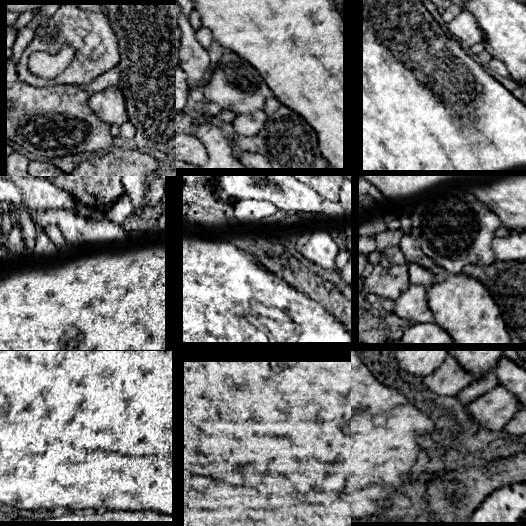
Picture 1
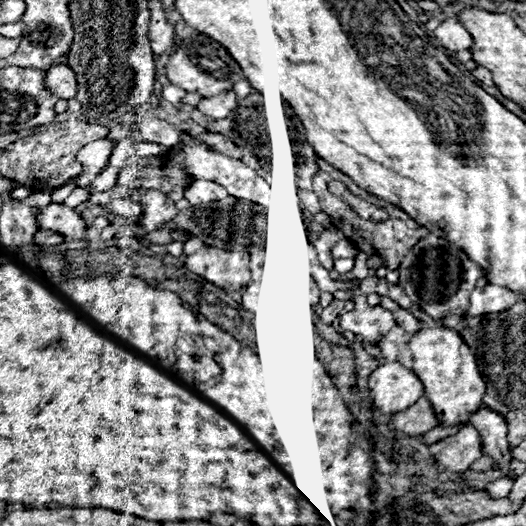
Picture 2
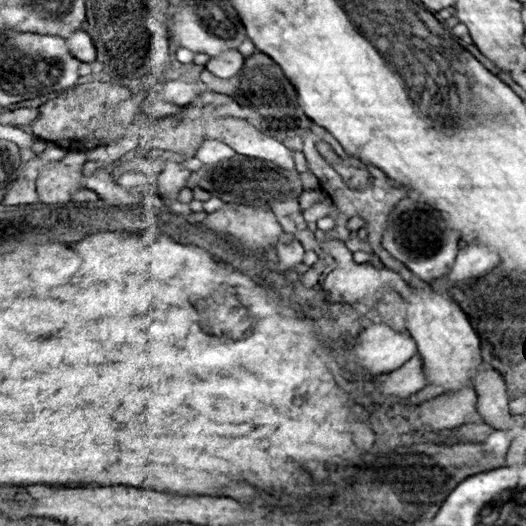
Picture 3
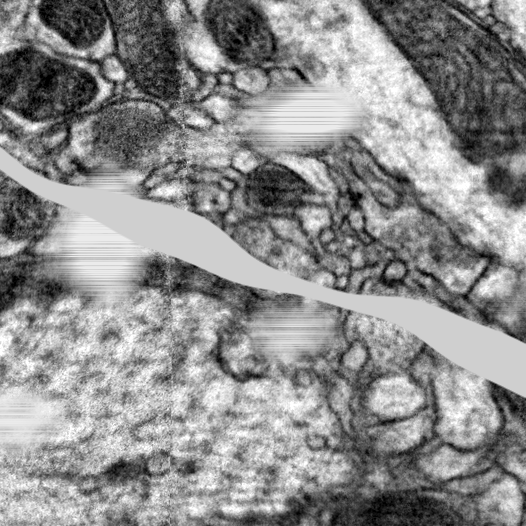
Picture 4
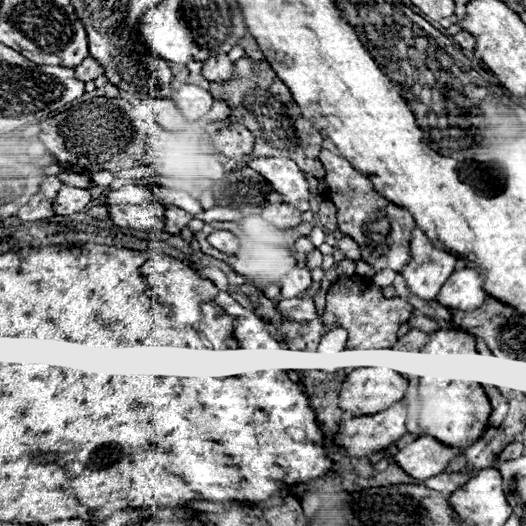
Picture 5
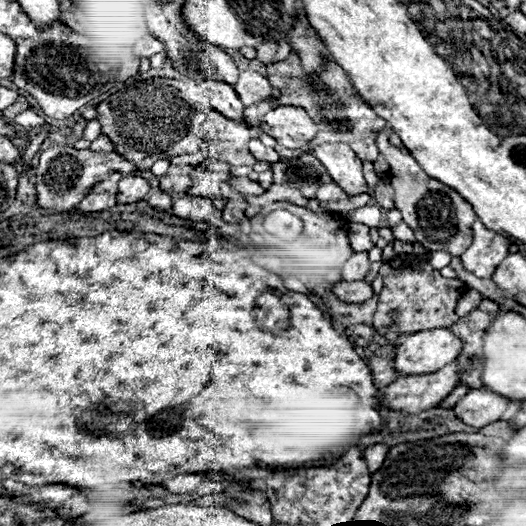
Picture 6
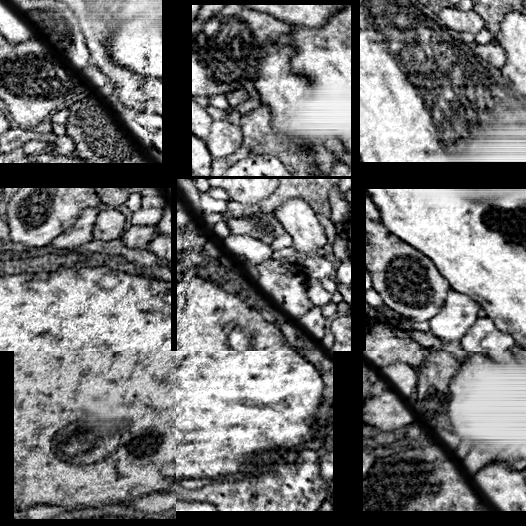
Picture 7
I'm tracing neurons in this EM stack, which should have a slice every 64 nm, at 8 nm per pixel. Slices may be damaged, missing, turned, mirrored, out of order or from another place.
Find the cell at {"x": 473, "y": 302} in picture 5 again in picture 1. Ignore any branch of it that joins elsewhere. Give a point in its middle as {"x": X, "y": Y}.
{"x": 518, "y": 247}

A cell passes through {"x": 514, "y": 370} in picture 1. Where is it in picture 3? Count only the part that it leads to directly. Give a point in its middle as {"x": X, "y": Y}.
{"x": 494, "y": 397}

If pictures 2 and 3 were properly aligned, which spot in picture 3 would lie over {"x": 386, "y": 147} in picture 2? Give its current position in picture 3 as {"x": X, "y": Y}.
{"x": 370, "y": 106}

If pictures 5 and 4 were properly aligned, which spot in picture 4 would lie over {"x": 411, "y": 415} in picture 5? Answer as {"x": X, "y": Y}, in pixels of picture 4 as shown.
{"x": 427, "y": 425}

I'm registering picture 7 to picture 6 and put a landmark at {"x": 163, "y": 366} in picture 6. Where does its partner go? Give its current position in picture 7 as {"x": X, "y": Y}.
{"x": 146, "y": 385}

